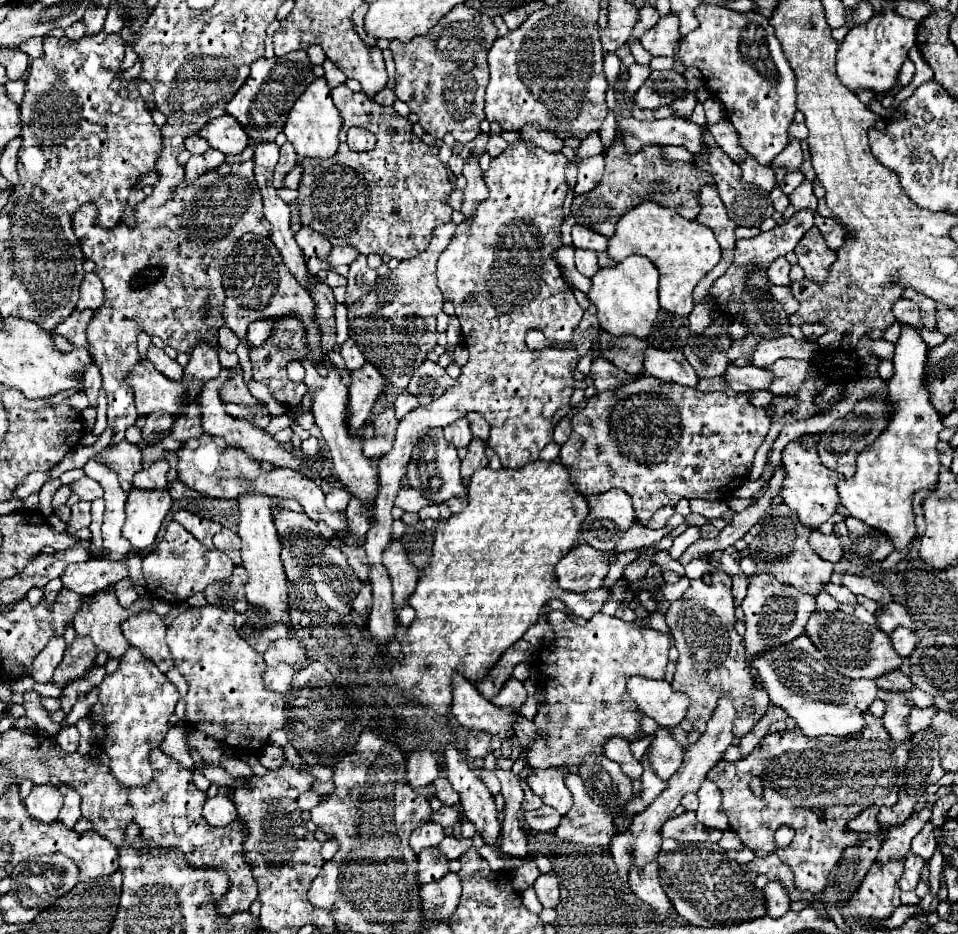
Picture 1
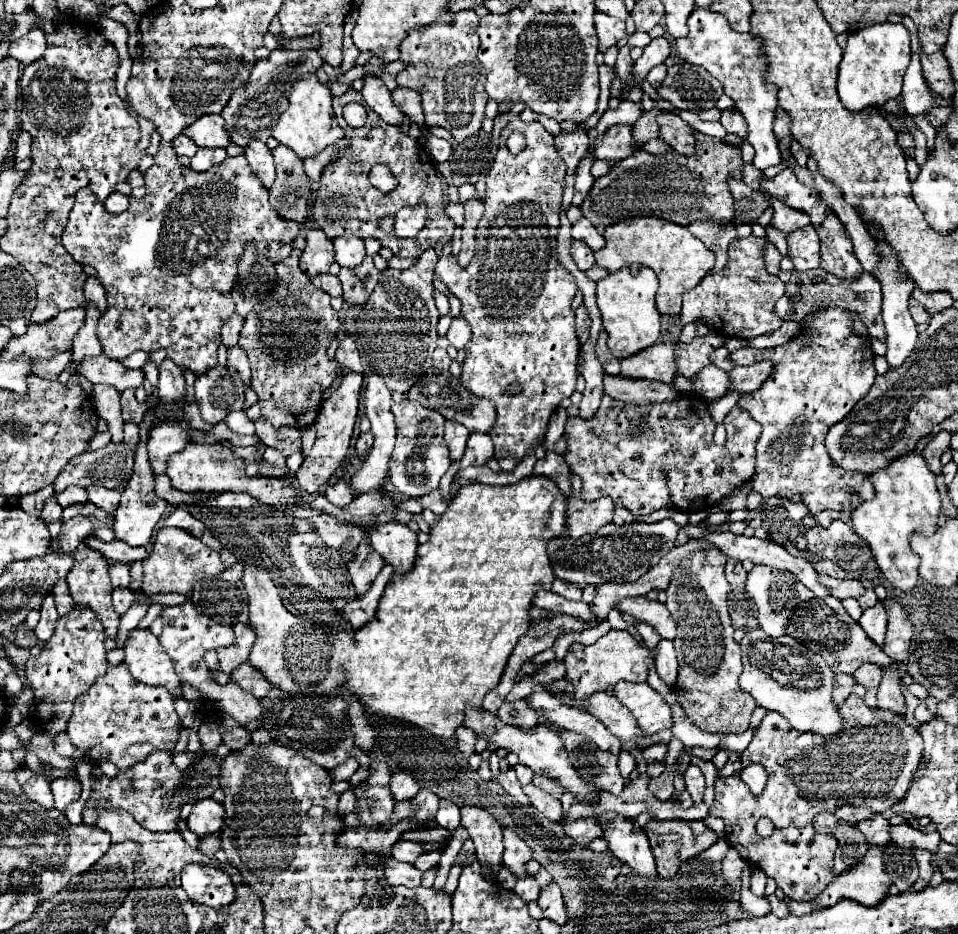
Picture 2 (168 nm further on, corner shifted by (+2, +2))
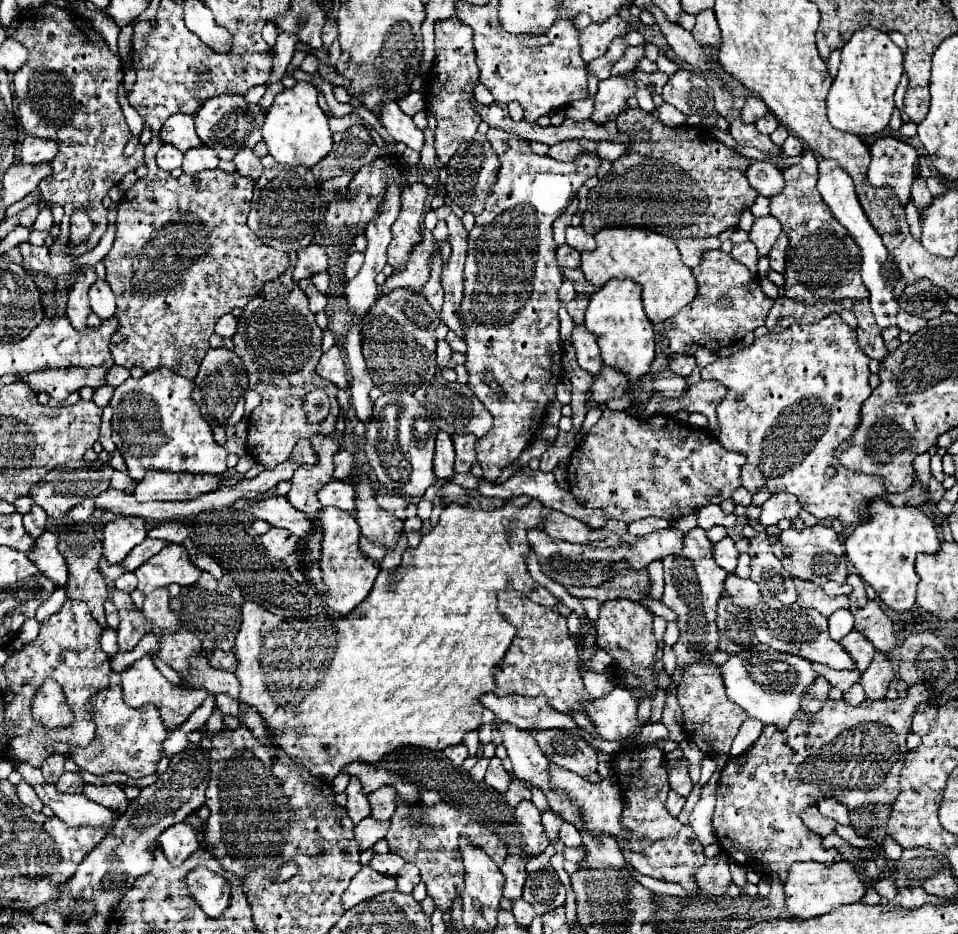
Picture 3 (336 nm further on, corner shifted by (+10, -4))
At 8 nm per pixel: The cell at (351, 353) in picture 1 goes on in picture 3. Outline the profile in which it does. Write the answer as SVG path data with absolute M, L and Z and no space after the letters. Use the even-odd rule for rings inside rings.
M332 346L328 352L322 354L318 366L316 366L316 372L332 382L334 386L338 388L348 388L348 380L346 380L346 364L344 364L344 358L342 358L342 352L338 346Z

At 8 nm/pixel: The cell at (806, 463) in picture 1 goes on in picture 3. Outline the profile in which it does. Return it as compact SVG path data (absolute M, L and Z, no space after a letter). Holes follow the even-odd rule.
M838 314L826 316L814 324L792 324L780 334L764 334L754 338L752 346L742 348L726 358L716 358L702 368L704 380L716 380L726 388L726 396L716 406L718 418L718 442L726 448L742 448L746 464L742 466L742 486L748 492L762 488L776 492L788 492L798 496L804 510L816 518L836 518L844 526L860 524L858 508L866 506L872 498L884 494L880 476L868 476L844 468L836 460L836 448L852 438L856 424L860 424L860 408L868 400L872 388L868 384L870 358L862 352L856 330L852 330ZM834 466L838 472L834 478L826 478L824 470Z

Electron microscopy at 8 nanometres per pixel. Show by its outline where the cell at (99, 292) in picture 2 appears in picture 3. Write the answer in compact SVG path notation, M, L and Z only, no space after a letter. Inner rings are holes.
M98 280L92 288L90 288L90 308L92 312L100 318L100 320L108 320L110 316L114 316L116 312L116 298L112 288L108 288L106 280Z

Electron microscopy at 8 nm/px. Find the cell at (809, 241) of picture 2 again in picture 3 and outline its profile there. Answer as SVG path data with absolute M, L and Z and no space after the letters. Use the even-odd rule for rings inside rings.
M782 234L782 236L778 236L776 244L772 246L772 250L770 250L770 254L768 254L768 258L770 258L770 268L772 268L774 272L780 272L780 274L784 272L786 250L788 250L788 236Z

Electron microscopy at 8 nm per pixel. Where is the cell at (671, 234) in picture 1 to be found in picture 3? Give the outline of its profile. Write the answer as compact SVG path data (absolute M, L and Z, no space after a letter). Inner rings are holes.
M604 228L596 234L596 250L582 252L580 270L586 280L602 288L610 278L634 278L642 286L644 312L650 322L664 322L696 296L692 270L682 264L680 252L672 238L646 228Z

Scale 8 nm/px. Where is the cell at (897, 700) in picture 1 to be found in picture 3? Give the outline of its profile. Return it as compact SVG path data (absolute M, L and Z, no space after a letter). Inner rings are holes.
M876 650L876 656L872 658L870 668L860 676L858 684L864 688L864 692L870 700L880 700L886 696L892 676L894 676L894 670L892 670L892 664L888 662L886 654Z

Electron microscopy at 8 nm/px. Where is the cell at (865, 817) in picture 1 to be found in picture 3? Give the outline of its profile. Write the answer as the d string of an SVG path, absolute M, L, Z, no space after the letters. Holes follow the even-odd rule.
M824 798L824 800L818 800L816 806L824 816L834 818L834 821L839 824L850 825L850 811L840 802L836 802L832 798Z

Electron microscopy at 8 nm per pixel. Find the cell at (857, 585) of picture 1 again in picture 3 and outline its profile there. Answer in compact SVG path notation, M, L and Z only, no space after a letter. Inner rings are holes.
M794 580L794 584L798 590L798 604L802 608L814 608L826 618L830 618L832 612L840 608L850 608L848 596L828 596L820 586L804 580Z

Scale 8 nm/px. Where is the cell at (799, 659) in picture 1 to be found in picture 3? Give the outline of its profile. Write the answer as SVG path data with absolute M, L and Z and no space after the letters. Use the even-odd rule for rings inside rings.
M762 644L730 656L720 666L720 674L726 694L732 702L744 708L750 718L758 718L762 724L774 724L780 730L786 730L794 714L800 712L800 700L816 678L816 672L812 670L812 664L808 660L776 652Z

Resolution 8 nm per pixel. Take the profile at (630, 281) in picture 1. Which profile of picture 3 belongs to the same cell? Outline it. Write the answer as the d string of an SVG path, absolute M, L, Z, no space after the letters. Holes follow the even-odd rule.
M612 278L608 284L596 290L590 298L584 326L598 336L600 358L606 366L622 372L630 382L650 372L650 366L656 358L656 338L652 322L646 318L642 308L642 288L632 278Z

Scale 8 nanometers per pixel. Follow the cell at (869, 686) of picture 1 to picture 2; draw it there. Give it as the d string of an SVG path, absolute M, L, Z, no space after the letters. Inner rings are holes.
M848 674L836 676L836 680L834 680L834 694L832 694L834 704L846 700L854 692L854 686L856 686L856 680L852 676L848 676Z

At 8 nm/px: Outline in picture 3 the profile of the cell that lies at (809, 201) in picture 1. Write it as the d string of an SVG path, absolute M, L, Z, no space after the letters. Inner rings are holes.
M766 216L766 218L756 218L754 226L750 230L750 242L756 244L758 248L758 256L766 256L772 248L772 244L776 242L776 238L782 234L780 222L774 216Z

